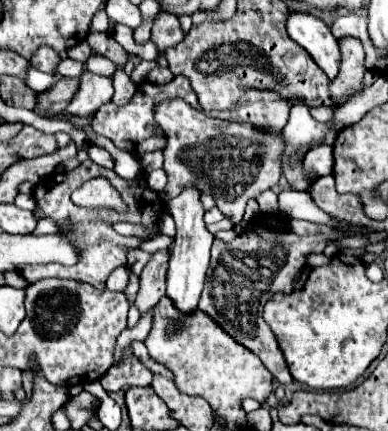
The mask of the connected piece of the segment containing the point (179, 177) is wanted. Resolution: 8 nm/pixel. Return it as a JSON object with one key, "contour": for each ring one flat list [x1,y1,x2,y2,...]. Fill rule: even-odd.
{"contour":[[179,99,157,105,155,119,167,133,163,163,167,185,161,193,165,203,177,197,187,183,193,183,201,193,213,195,223,215,239,225,247,201,271,189,281,177,281,133,273,135,251,123,215,119],[251,147,259,155,251,155]]}

